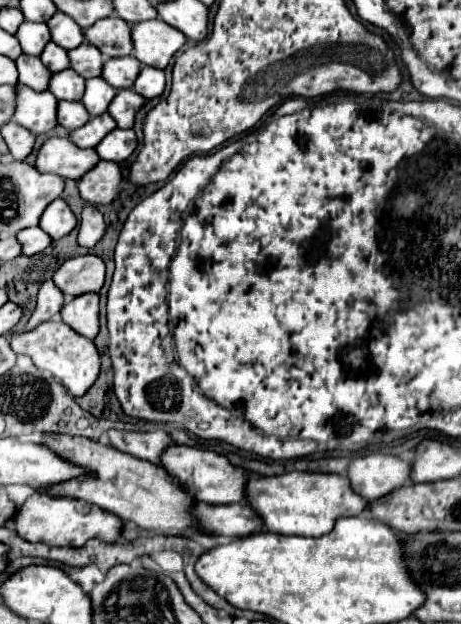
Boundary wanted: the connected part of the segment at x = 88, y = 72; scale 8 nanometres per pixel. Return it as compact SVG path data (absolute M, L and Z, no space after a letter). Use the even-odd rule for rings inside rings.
M83 43L83 45L79 45L79 49L71 49L69 57L71 57L71 69L77 71L81 77L85 77L85 79L101 77L105 61L103 61L103 55L99 53L99 49L95 49L95 45Z

